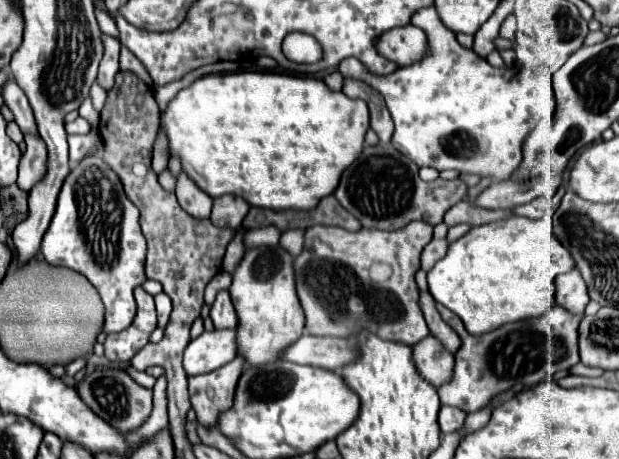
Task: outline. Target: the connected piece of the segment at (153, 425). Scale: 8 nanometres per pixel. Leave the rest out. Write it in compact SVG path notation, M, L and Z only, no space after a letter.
M163 373L156 381L153 387L153 409L146 425L138 427L136 431L128 433L126 441L138 441L138 437L152 437L152 433L158 433L160 429L168 426L168 413L167 413L167 379Z

